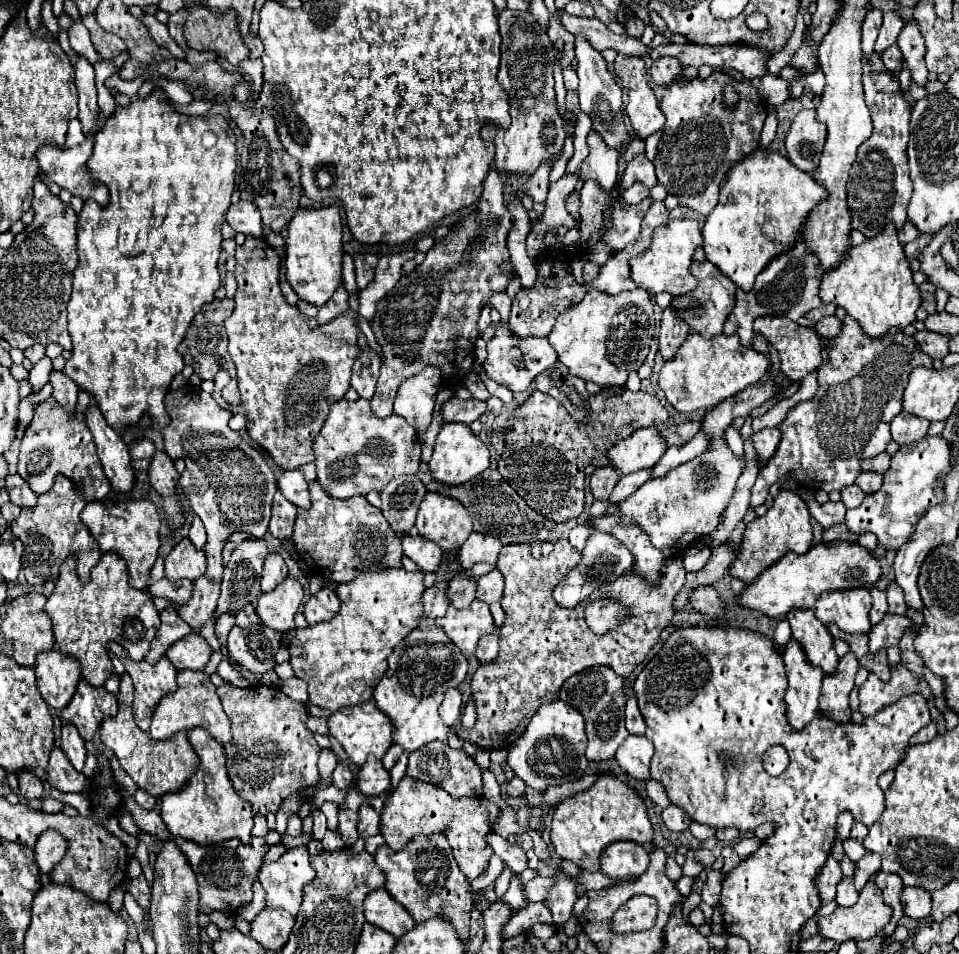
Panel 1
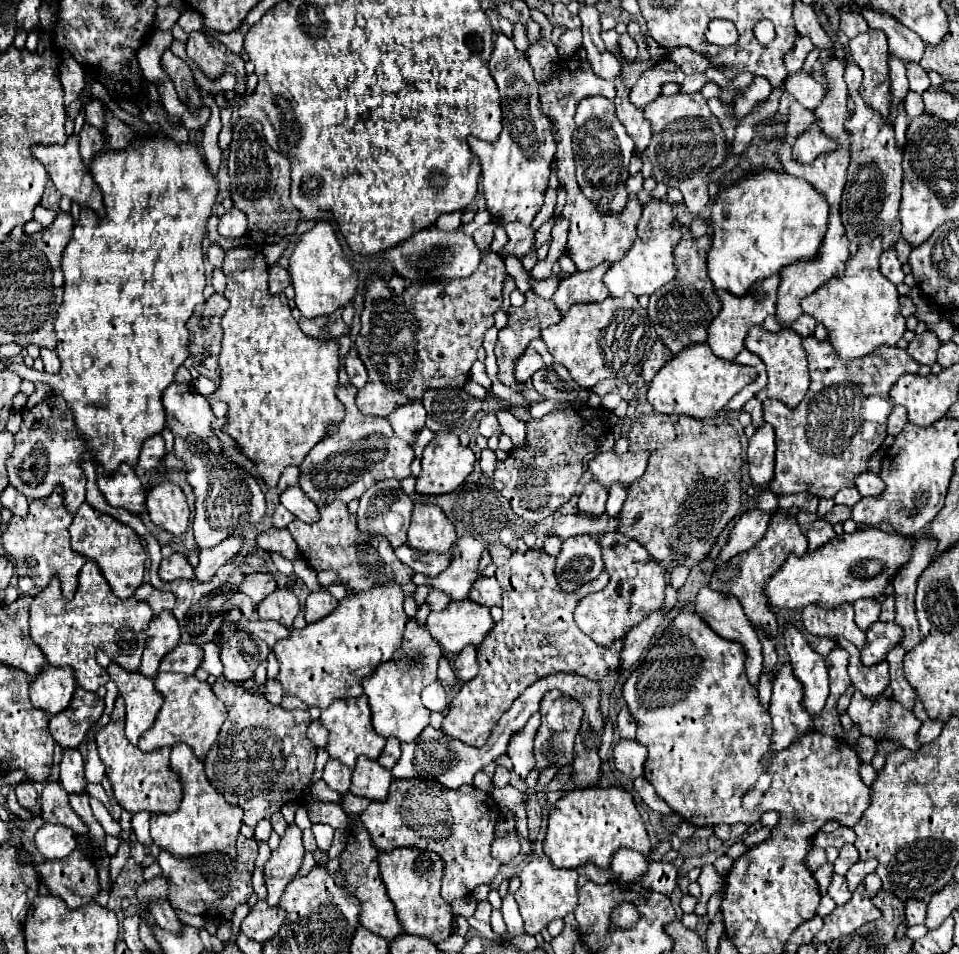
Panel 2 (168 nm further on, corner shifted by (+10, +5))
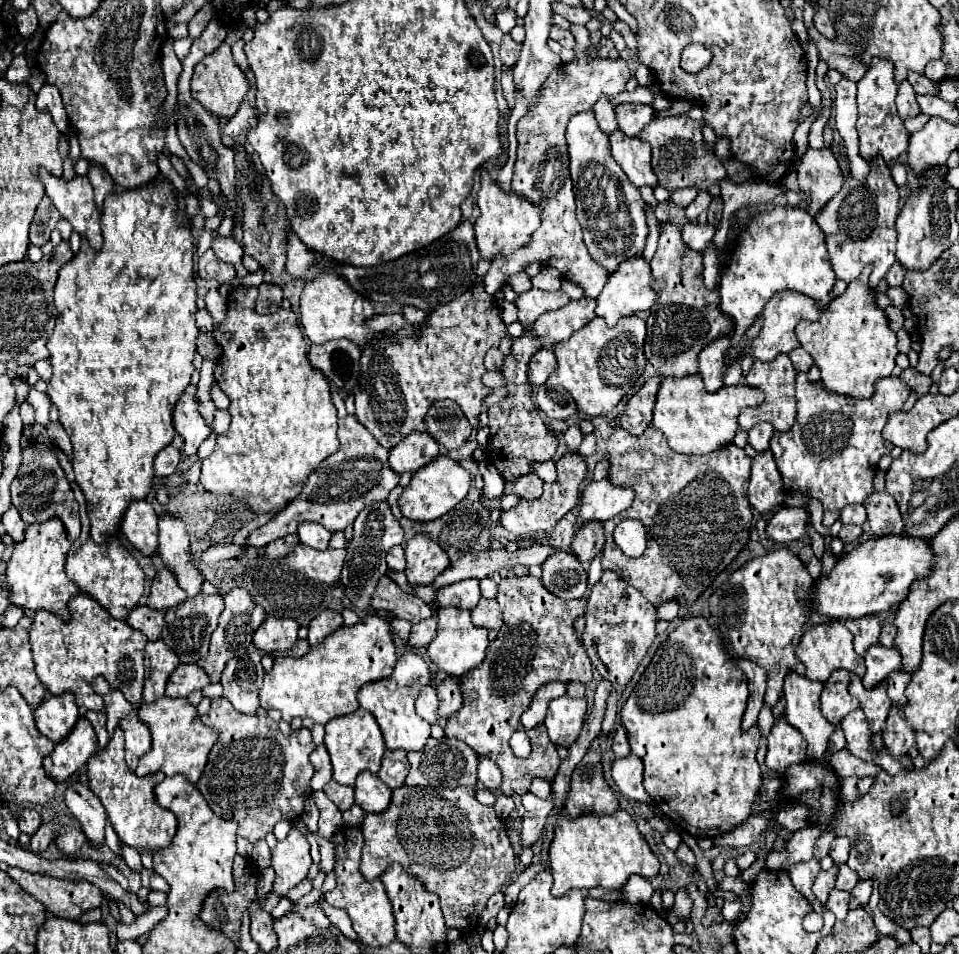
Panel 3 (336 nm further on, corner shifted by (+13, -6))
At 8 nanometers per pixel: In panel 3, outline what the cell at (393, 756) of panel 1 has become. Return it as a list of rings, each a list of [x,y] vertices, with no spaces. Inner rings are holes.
[[[385,750],[383,754],[383,764],[379,770],[379,778],[391,788],[401,788],[405,784],[405,778],[409,774],[409,760],[407,752],[401,750]]]

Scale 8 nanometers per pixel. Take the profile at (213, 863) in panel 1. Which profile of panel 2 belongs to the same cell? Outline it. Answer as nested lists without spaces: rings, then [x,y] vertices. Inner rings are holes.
[[[252,839],[252,845],[240,845],[238,855],[230,857],[228,853],[204,853],[196,857],[172,857],[168,851],[160,851],[158,865],[162,867],[162,873],[170,881],[170,895],[168,901],[176,911],[190,913],[190,915],[224,915],[232,917],[236,905],[246,903],[250,899],[252,891],[252,871],[254,861],[258,855],[256,841]],[[250,853],[250,855],[246,855]]]

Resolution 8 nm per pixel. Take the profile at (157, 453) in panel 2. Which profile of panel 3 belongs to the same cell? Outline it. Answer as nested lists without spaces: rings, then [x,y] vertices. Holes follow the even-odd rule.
[[[175,446],[163,448],[157,454],[157,458],[155,458],[155,474],[157,476],[171,476],[177,470],[179,456],[181,456],[181,450],[179,448],[175,448]]]

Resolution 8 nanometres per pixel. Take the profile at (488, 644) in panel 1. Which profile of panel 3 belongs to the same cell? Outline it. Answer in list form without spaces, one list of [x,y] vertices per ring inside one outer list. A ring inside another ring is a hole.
[[[455,676],[445,678],[437,688],[437,696],[439,696],[437,718],[447,718],[453,712],[457,712],[463,704],[463,696],[459,692],[459,678],[455,678]]]

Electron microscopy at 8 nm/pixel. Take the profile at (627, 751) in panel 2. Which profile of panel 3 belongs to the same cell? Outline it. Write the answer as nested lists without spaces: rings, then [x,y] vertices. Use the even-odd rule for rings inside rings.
[[[629,754],[625,758],[617,758],[613,762],[613,780],[619,788],[619,792],[629,798],[643,804],[651,804],[651,796],[643,788],[643,762],[641,758]]]

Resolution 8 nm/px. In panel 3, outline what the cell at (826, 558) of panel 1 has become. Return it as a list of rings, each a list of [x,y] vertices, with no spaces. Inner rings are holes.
[[[881,536],[857,544],[847,552],[829,578],[819,578],[813,586],[813,610],[827,614],[835,620],[861,618],[869,614],[881,614],[899,606],[907,596],[915,580],[923,580],[933,570],[933,550],[929,540],[913,536]]]

